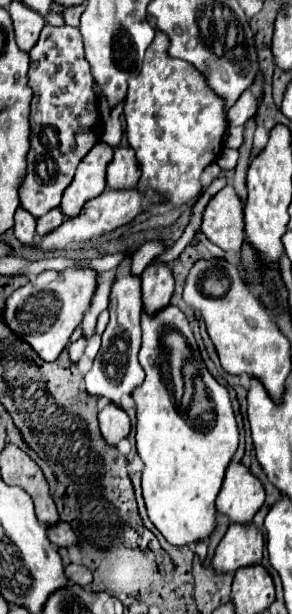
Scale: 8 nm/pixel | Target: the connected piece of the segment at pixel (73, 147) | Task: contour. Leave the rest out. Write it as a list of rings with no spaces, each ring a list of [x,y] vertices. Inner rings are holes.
[[[46,24],[36,46],[30,50],[30,152],[26,156],[26,176],[20,184],[22,208],[26,208],[36,218],[60,206],[62,192],[72,182],[76,166],[100,140],[102,120],[96,96],[92,96],[92,82],[94,78],[90,72],[90,64],[84,58],[80,30],[74,26],[56,28]]]

